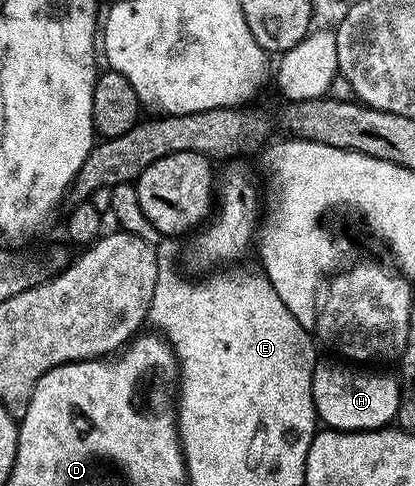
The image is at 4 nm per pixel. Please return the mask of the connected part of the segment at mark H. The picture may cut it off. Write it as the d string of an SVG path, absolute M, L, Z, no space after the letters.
M316 361L311 377L318 421L333 430L382 430L390 427L395 422L399 403L398 377L394 373L378 374L375 368L360 368L355 364L334 361Z

